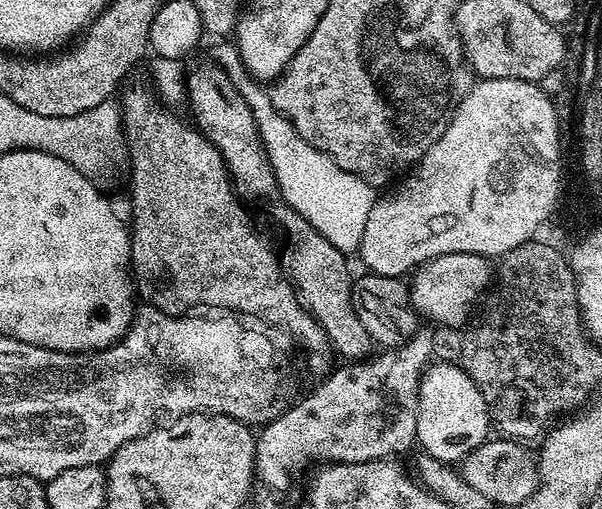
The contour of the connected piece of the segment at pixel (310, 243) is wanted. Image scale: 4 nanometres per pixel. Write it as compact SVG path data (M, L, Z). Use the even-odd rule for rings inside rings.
M277 203L273 209L273 217L281 224L283 232L289 236L289 242L279 253L279 260L285 276L288 277L293 289L297 293L297 301L319 323L319 327L325 332L325 338L329 342L332 352L345 357L346 362L356 363L364 361L374 352L375 346L371 335L367 335L367 327L355 315L355 303L353 302L354 274L349 274L349 265L346 254L340 253L303 215L289 208L284 203Z

